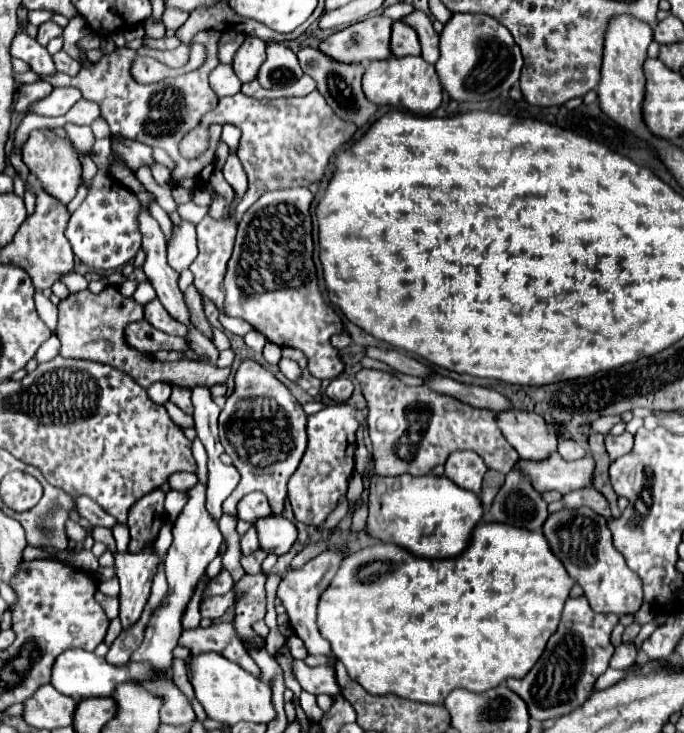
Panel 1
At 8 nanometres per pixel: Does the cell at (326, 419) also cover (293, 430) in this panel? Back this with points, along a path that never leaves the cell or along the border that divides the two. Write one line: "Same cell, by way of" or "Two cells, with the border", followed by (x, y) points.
Two cells, with the border (288, 498), (288, 483), (296, 469), (298, 469), (298, 465), (306, 452), (307, 416)

